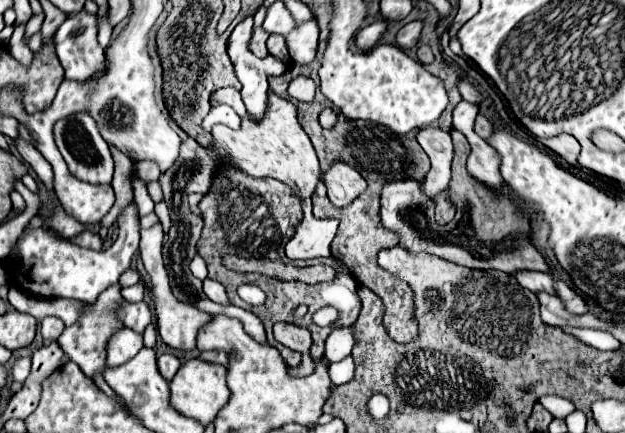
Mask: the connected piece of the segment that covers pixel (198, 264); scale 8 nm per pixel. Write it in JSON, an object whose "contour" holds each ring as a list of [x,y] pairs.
{"contour":[[[195,256],[190,261],[189,269],[195,278],[199,278],[199,280],[205,280],[207,278],[207,266],[205,266],[205,262],[199,256]]]}

